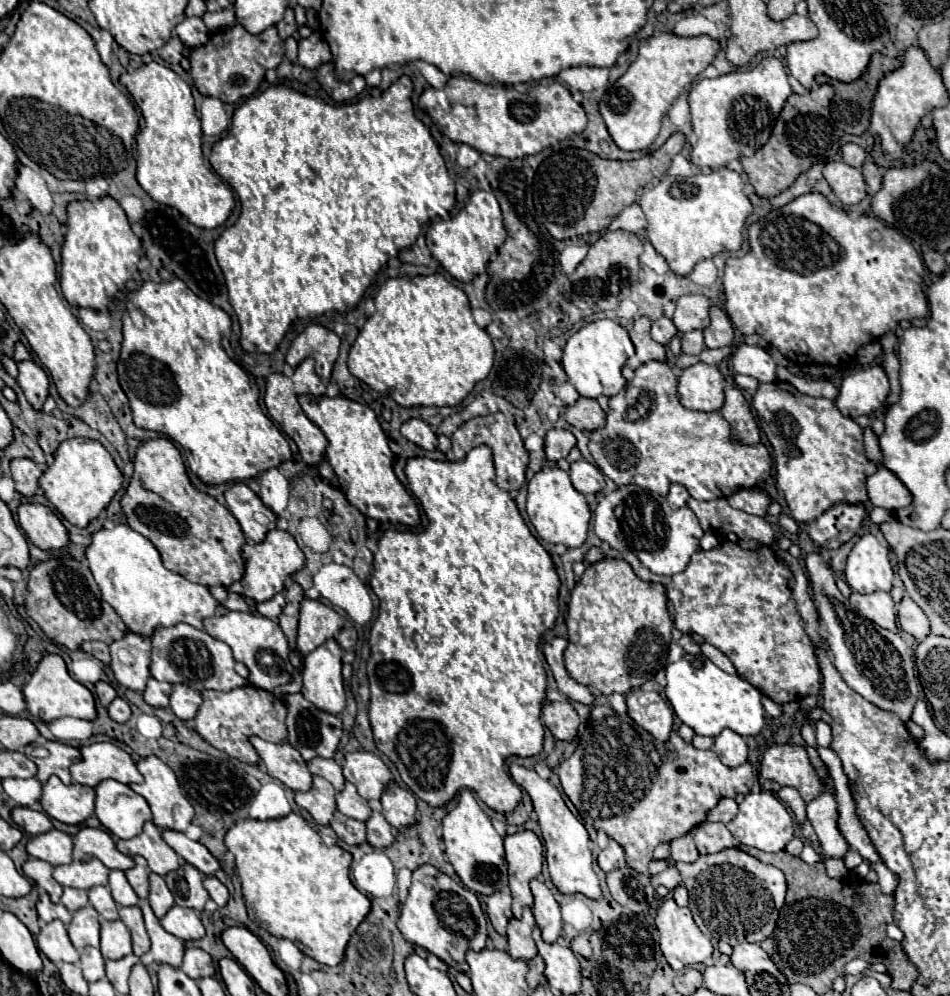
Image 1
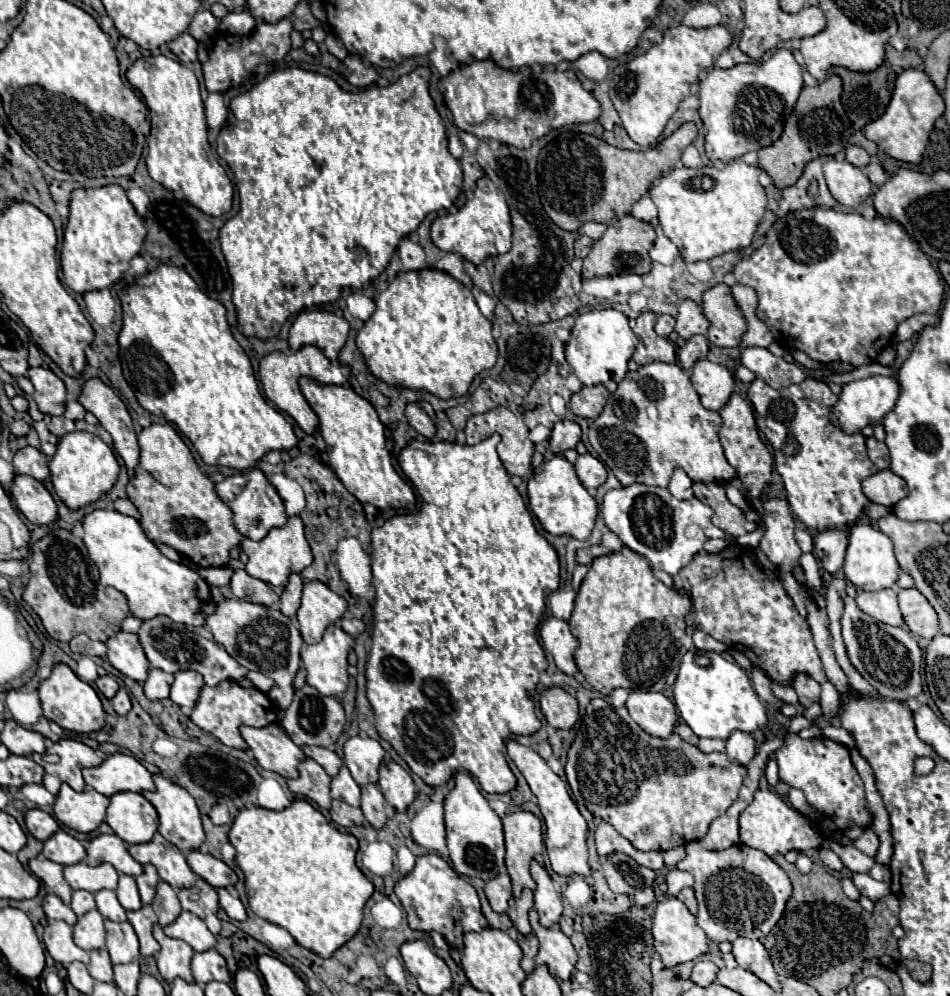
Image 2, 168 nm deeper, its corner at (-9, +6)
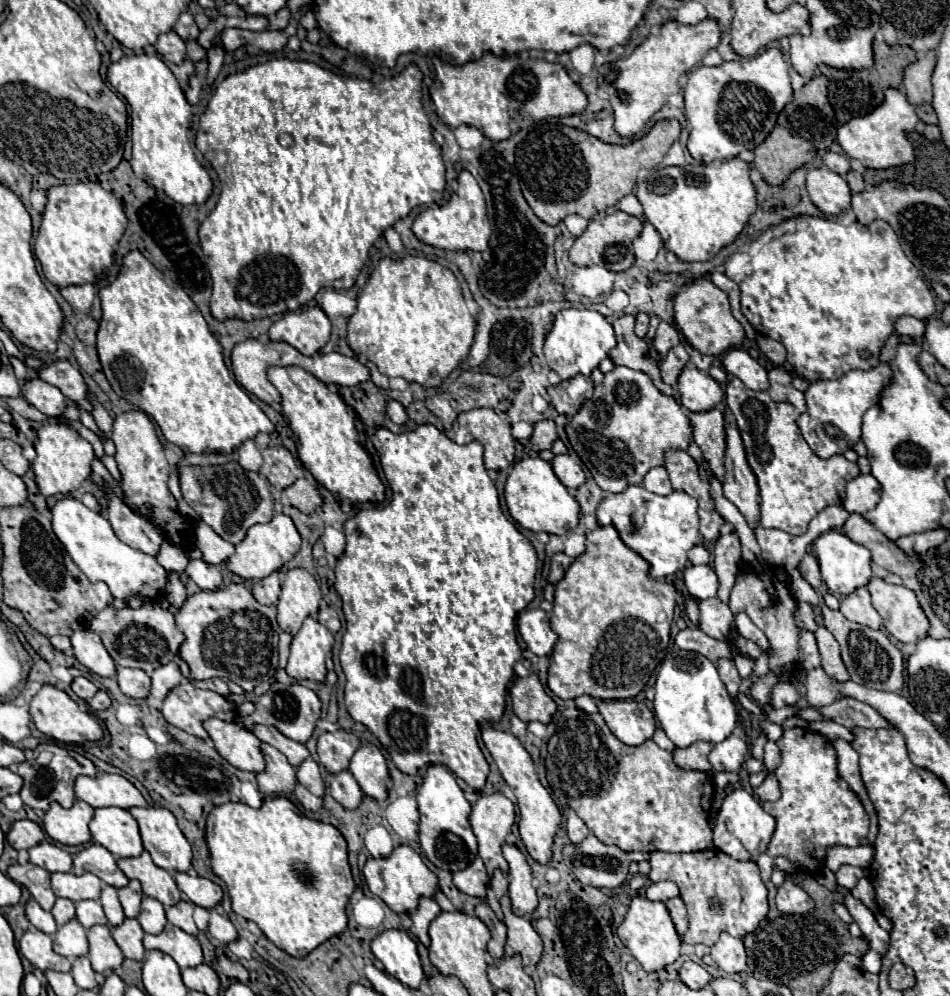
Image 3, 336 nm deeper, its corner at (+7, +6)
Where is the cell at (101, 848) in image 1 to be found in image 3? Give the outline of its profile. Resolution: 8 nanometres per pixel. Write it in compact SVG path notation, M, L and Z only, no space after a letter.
M88 844L86 848L82 848L78 854L74 854L74 874L84 874L84 872L92 872L96 874L102 882L114 886L114 888L122 888L128 884L128 878L124 876L124 872L120 872L116 858L112 852L108 852L102 844Z

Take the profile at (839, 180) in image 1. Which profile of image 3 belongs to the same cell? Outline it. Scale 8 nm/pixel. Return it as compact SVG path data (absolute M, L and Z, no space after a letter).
M810 168L806 176L806 188L812 202L828 216L850 208L848 182L828 168Z

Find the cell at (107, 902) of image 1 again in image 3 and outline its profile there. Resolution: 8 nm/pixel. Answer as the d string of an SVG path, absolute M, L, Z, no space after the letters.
M80 900L76 902L76 920L84 926L96 926L96 924L106 924L106 916L102 910L102 904L98 900Z

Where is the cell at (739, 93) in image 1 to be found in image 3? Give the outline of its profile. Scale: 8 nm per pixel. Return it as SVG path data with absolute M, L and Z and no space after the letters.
M766 48L752 60L722 62L720 66L714 68L698 66L688 76L688 82L684 86L684 100L686 100L686 120L690 124L688 150L694 156L694 160L710 164L712 160L734 158L742 150L754 150L758 144L762 144L764 138L770 134L780 110L792 100L788 64L784 62L782 52L778 48Z

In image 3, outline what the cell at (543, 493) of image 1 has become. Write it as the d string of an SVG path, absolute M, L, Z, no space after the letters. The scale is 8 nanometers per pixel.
M540 456L524 458L514 464L506 480L504 498L510 516L526 530L564 536L578 526L578 514L580 514L578 502L568 494L566 486L556 478L550 462L542 460Z

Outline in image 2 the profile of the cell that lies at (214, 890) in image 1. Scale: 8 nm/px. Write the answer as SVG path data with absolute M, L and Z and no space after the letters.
M218 888L218 896L220 896L220 906L228 914L230 920L236 920L236 922L248 920L248 914L246 914L242 902L238 898L230 896L230 892L226 888Z

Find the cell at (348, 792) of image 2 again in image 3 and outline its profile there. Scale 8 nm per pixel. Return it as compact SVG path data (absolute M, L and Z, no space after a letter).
M312 758L304 760L296 768L296 774L298 774L298 782L302 786L306 786L314 796L324 796L326 794L326 786L324 786L324 780L322 780L320 768L318 768L318 764Z

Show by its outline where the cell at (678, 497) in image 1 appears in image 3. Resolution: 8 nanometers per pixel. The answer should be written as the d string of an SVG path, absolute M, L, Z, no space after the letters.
M662 466L652 468L652 470L644 476L642 486L644 486L648 492L654 492L654 494L660 494L660 496L672 494L672 484L670 484L670 480L668 480L668 472L664 472Z

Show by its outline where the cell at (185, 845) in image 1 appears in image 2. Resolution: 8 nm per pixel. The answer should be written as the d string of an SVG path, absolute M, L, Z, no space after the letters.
M196 850L196 852L188 852L186 860L192 872L198 874L202 880L206 880L212 888L230 888L238 882L234 870L210 854L202 854Z

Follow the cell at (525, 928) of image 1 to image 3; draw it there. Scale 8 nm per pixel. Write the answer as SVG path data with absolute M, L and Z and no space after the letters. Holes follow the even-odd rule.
M496 870L490 884L488 884L488 898L486 898L486 902L496 912L496 916L504 916L502 908L500 908L500 898L506 894L508 894L508 880L500 870ZM492 900L496 900L496 904L492 904Z

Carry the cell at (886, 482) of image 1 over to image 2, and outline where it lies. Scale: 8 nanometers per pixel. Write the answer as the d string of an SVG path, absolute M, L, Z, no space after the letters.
M882 470L868 476L862 482L862 492L874 504L882 504L886 508L908 496L908 488L904 480L900 480L900 476L896 476L892 470Z

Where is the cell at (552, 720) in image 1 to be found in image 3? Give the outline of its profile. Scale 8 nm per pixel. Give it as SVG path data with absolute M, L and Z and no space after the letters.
M536 674L528 678L518 678L510 688L514 714L524 722L542 722L548 724L556 712L556 702L546 694Z

